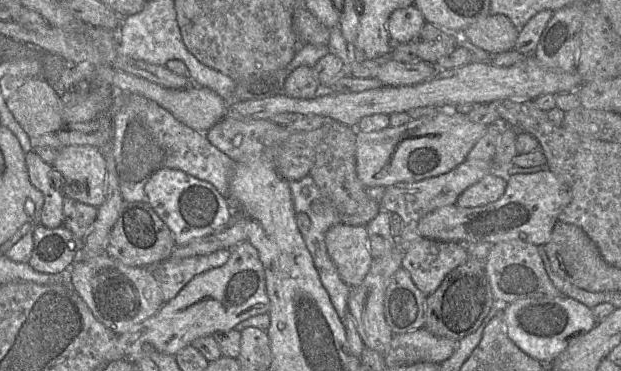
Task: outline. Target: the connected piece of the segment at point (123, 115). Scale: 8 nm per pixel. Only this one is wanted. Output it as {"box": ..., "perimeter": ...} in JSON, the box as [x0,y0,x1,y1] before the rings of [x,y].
{"box":[111,93,235,202],"perimeter":[[[126,93],[124,96],[124,104],[113,115],[111,143],[124,202],[147,202],[145,184],[163,168],[182,170],[207,181],[225,197],[229,193],[235,162],[213,146],[205,133],[186,126],[166,109],[142,95]]]}

